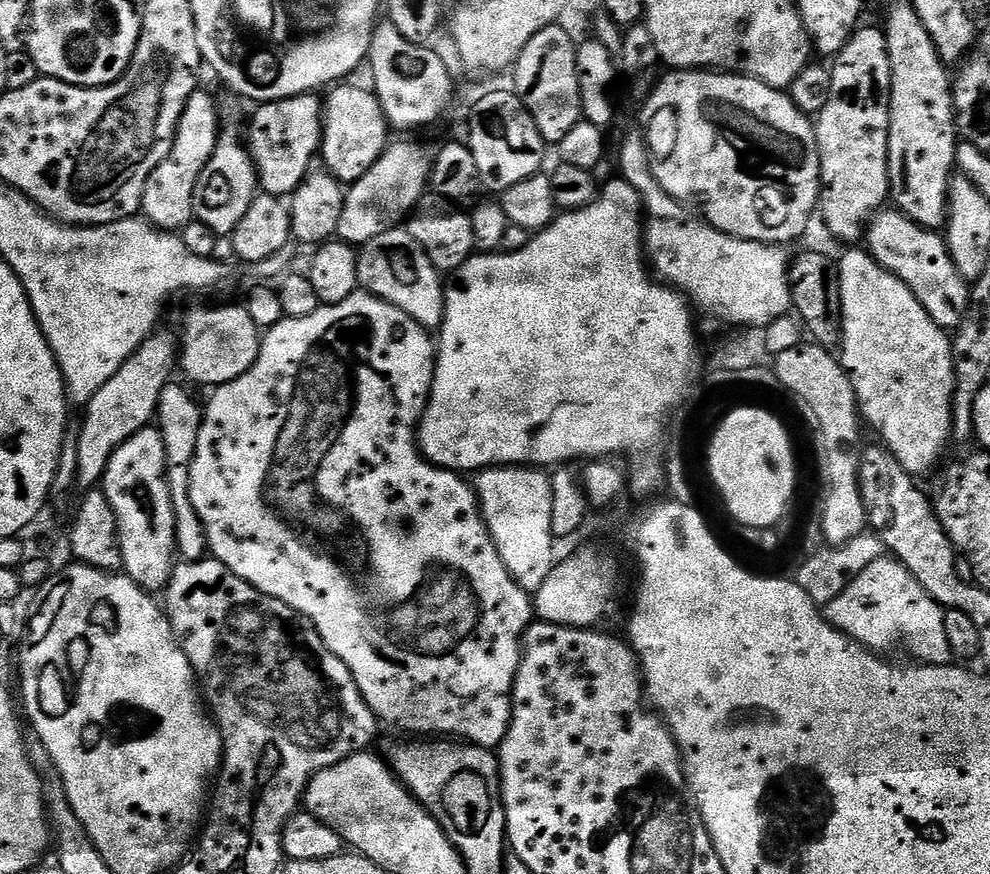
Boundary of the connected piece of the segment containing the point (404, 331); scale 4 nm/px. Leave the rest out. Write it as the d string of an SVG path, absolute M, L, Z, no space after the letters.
M363 290L353 292L350 298L337 304L326 304L316 308L314 314L306 314L302 318L289 316L278 321L276 325L263 333L260 341L260 353L254 366L250 366L250 370L246 370L246 374L219 385L213 391L216 393L208 400L208 408L206 404L203 409L204 421L198 430L198 450L195 458L192 459L192 465L188 467L190 470L190 502L194 506L198 518L204 524L204 532L208 536L211 555L223 562L231 572L238 574L238 578L242 578L262 594L266 594L270 598L278 598L282 602L286 602L286 606L290 606L294 611L301 612L318 630L318 634L324 639L330 651L338 658L342 658L342 662L346 662L346 666L350 670L358 690L363 694L365 702L368 703L368 707L383 723L385 720L386 723L393 724L396 728L405 728L408 732L437 732L440 735L437 737L440 738L459 738L461 741L477 744L479 748L496 750L499 749L505 734L508 733L508 727L512 721L512 687L516 684L516 672L520 668L524 631L534 620L534 600L529 593L524 591L522 586L518 586L516 579L506 570L506 566L490 538L484 515L480 513L475 487L469 481L467 484L464 481L467 479L463 475L452 472L448 468L439 468L432 461L425 460L424 453L420 451L418 429L420 419L427 413L428 399L432 396L432 383L436 373L436 353L438 351L433 337L431 340L428 336L431 336L429 329L414 322L414 318L410 318L390 302L380 300L377 296L371 296Z

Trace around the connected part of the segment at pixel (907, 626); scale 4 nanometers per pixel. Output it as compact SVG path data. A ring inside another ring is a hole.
M891 554L866 566L822 611L824 618L840 632L877 654L887 653L887 648L901 644L912 655L909 657L921 664L953 663L944 625L945 608L930 598L930 594L922 590L922 582L918 582L903 562Z

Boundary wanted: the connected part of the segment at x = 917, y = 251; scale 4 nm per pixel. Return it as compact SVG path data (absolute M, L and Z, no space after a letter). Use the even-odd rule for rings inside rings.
M881 210L866 229L866 248L883 268L890 270L922 302L926 314L945 330L956 330L968 312L970 284L954 266L945 237L939 231L915 224L899 210Z

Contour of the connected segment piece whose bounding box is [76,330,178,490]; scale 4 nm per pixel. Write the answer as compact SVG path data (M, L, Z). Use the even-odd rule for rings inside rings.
M157 330L94 398L83 409L81 437L78 438L78 468L76 483L81 489L92 490L104 479L104 472L112 455L138 430L149 427L160 410L162 390L173 379L172 371L178 368L178 336Z

